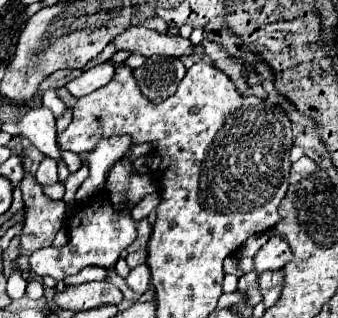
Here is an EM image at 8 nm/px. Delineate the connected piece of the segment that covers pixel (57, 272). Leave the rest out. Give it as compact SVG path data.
M96 195L96 197L90 197L86 201L78 201L72 205L72 215L68 219L68 243L64 247L42 247L40 251L34 251L30 255L30 269L32 273L44 277L44 275L50 275L52 279L60 281L64 279L66 275L74 275L78 273L82 267L88 267L88 265L94 265L94 267L104 267L104 269L110 269L114 267L114 263L120 259L120 253L136 239L136 221L132 219L130 215L130 207L122 207L118 209L110 199L108 195Z

